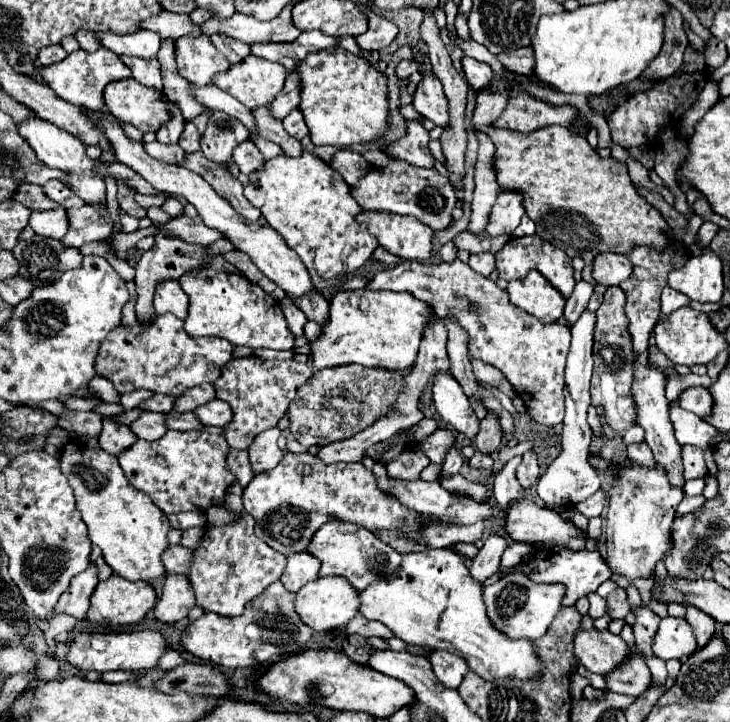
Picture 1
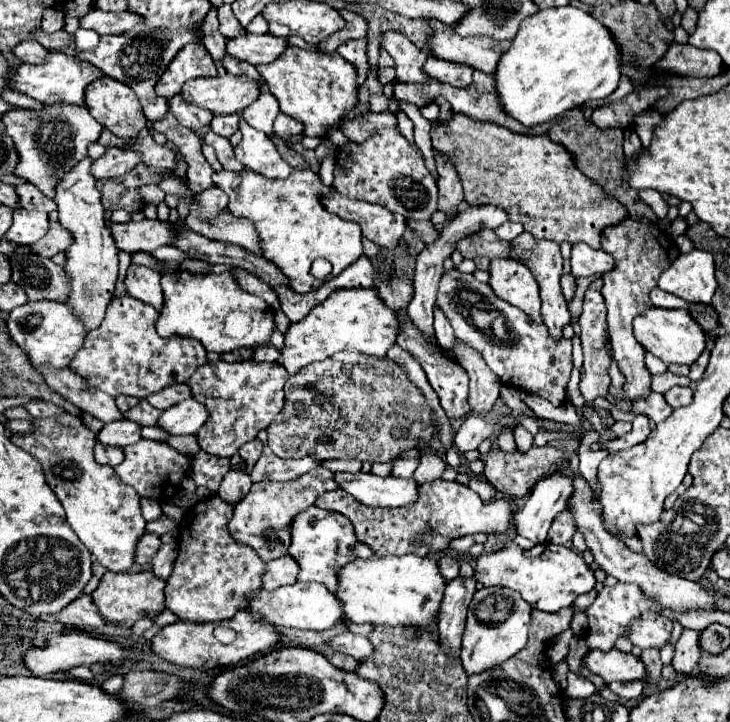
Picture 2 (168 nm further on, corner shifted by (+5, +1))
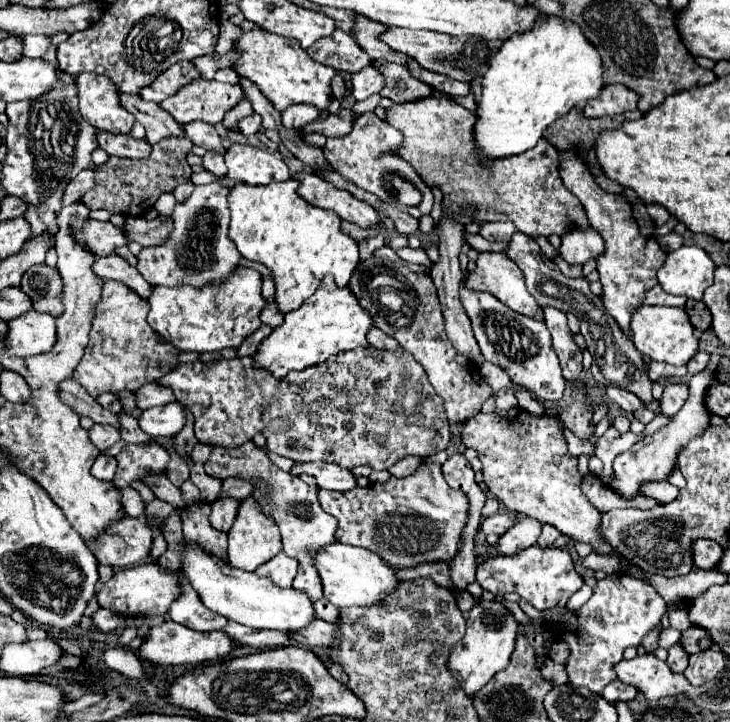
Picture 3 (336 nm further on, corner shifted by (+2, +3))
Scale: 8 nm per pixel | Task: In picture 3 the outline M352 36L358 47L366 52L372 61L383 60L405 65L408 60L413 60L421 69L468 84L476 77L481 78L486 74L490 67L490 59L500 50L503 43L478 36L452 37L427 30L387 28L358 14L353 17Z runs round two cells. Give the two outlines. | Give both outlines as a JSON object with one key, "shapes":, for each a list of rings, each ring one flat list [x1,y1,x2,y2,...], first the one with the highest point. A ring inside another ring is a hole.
{"shapes":[[[355,14,353,17,352,36,358,47,366,52,372,61,383,60,405,65,409,58,380,41,380,35,386,29,386,26,368,20,363,15]],[[400,27,387,28,380,35,380,41,389,45,392,50,402,53,409,60,416,61,421,69,468,84,471,84,476,77,481,78,486,74,486,70,490,67,490,59,500,50,503,43,478,36,452,37,443,33]]]}

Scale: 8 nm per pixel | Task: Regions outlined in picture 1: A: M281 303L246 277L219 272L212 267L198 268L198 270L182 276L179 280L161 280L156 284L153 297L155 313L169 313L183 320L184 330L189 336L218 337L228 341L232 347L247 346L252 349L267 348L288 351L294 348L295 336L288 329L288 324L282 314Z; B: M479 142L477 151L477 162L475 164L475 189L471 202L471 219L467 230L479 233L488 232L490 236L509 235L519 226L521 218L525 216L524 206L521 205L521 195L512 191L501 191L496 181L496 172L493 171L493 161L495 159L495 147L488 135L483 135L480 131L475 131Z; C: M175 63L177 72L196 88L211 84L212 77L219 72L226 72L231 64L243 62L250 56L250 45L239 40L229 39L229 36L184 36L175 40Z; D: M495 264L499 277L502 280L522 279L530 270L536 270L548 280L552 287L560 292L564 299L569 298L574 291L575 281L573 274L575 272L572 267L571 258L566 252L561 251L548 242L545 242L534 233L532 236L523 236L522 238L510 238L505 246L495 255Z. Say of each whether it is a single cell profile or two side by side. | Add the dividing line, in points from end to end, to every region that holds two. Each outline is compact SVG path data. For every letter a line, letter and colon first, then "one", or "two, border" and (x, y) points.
A: two, border (178, 280), (179, 287), (187, 296), (187, 314), (183, 320)
B: two, border (501, 191), (491, 205), (487, 216), (487, 223), (484, 226), (485, 230)
C: two, border (211, 38), (213, 45), (229, 61), (230, 65)
D: one

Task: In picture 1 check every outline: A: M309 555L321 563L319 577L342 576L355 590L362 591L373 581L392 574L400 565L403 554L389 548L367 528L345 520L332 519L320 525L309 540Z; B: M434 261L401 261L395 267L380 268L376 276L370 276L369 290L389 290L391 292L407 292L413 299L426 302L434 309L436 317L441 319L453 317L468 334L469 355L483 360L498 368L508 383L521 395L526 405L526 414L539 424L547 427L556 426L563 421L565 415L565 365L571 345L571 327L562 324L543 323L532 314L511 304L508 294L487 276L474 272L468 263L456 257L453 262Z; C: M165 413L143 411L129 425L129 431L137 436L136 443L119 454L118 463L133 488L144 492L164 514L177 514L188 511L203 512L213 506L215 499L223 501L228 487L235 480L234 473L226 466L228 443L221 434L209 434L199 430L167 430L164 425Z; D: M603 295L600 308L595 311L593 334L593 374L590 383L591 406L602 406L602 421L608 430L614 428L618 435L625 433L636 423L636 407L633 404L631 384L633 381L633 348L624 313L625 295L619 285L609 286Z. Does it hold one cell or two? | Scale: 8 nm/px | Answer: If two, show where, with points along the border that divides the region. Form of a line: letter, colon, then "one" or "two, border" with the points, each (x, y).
A: one
B: one
C: two, border (167, 431), (158, 439), (151, 441), (137, 439)
D: one

